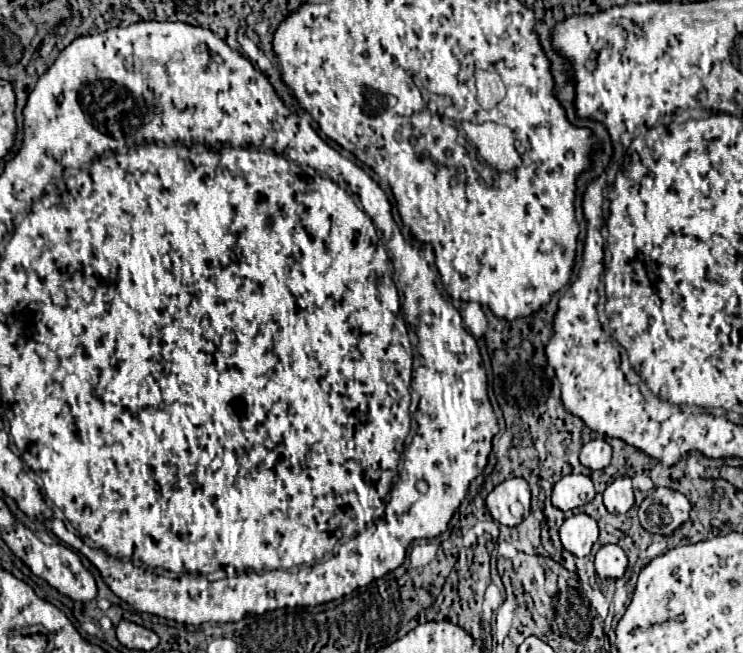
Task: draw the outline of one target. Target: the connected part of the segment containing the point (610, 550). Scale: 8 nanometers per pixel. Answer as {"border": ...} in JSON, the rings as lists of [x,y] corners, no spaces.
{"border":[[[606,544],[596,552],[594,566],[602,578],[622,578],[628,568],[628,558],[620,546]]]}

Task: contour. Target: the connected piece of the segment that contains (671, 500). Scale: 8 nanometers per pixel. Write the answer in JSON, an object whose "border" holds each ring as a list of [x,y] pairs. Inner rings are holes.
{"border":[[[672,488],[650,490],[638,508],[642,528],[664,536],[672,534],[682,522],[686,522],[688,514],[690,514],[688,498]]]}

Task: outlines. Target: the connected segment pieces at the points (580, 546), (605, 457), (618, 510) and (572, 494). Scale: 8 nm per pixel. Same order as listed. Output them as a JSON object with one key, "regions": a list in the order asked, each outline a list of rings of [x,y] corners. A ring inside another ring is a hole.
{"regions":[[[[574,514],[564,520],[560,528],[560,540],[568,552],[582,558],[590,554],[592,544],[598,540],[598,524],[588,514]]],[[[590,440],[580,452],[580,462],[590,470],[602,470],[610,464],[612,448],[606,440]]],[[[628,476],[616,478],[606,490],[604,490],[604,506],[612,514],[626,514],[634,504],[634,490],[632,480]]],[[[584,474],[562,476],[552,490],[552,504],[564,512],[584,506],[594,498],[594,484]]]]}

